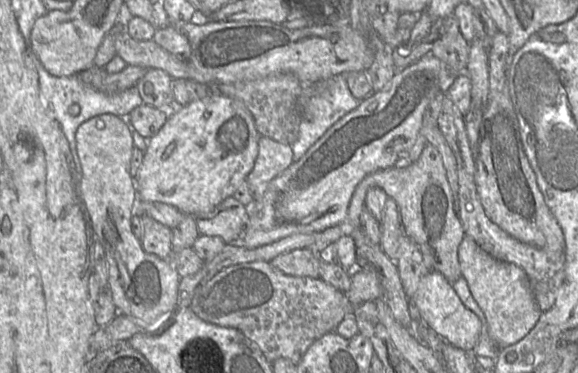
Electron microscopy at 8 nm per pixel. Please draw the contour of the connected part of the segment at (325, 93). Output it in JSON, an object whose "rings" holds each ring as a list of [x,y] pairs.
{"rings":[[[338,74],[325,81],[319,81],[318,94],[312,94],[306,101],[305,118],[300,123],[297,140],[292,144],[293,163],[299,161],[306,152],[342,117],[358,108],[362,101],[351,94],[347,85],[347,74]]]}

